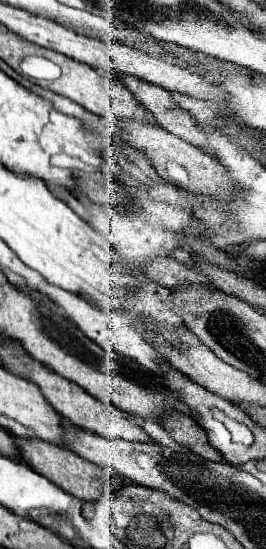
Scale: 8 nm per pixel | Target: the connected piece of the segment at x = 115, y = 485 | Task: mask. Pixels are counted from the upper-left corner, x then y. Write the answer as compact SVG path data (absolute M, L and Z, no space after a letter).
M17 439L17 445L21 449L21 455L23 459L31 465L33 471L39 471L39 475L51 479L55 485L59 485L63 491L83 499L83 501L99 501L103 499L105 495L109 493L115 493L119 491L123 485L127 485L129 481L125 477L121 477L115 469L109 469L109 467L101 467L101 465L95 465L83 457L79 457L77 453L69 451L69 449L61 449L61 447L55 447L55 445L49 445L49 443L43 443L43 441L25 441L25 439Z

